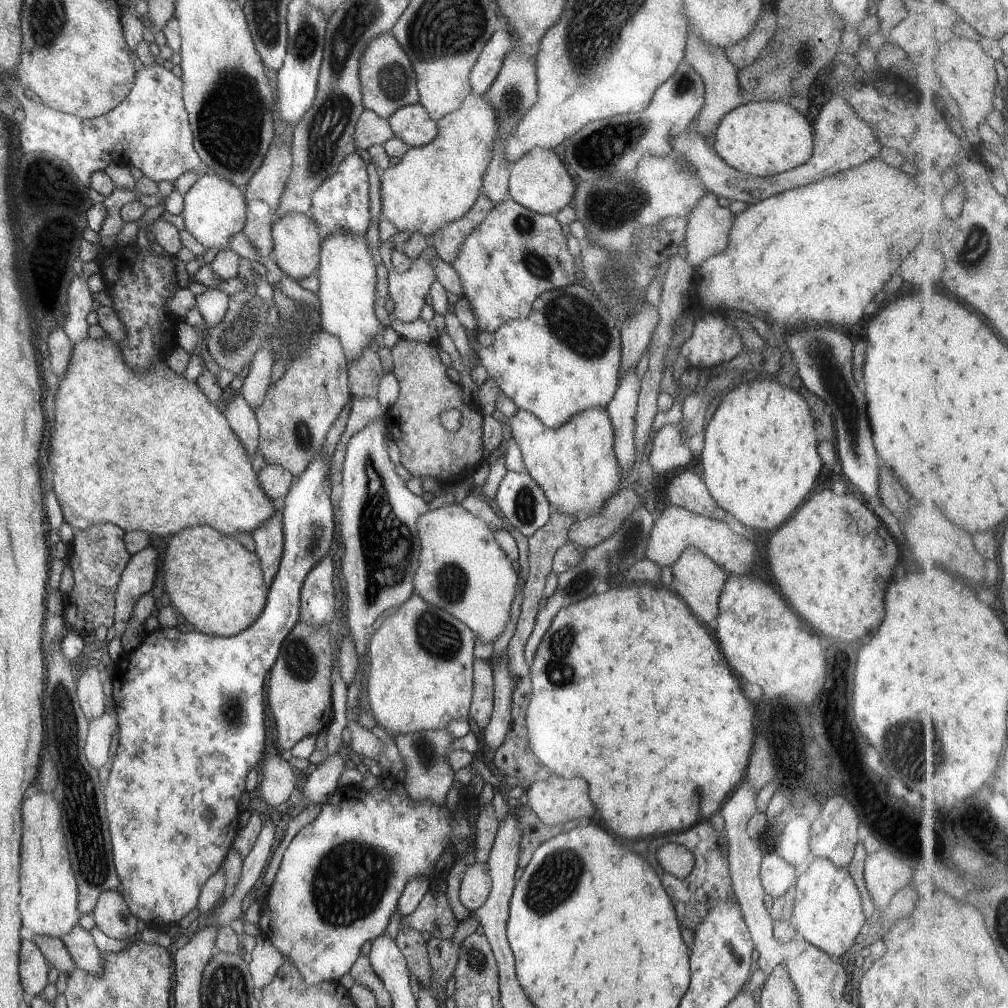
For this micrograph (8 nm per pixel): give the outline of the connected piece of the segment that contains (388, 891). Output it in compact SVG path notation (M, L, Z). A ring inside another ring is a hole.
M379 778L377 786L369 792L362 792L355 785L338 785L329 800L321 805L315 820L293 836L285 848L272 886L262 898L258 921L261 936L269 939L281 955L293 962L309 986L338 981L349 971L363 943L384 932L405 884L418 875L436 876L434 864L448 842L456 851L454 860L463 858L468 845L473 847L474 824L467 822L466 814L462 815L457 806L448 813L445 804L439 807L428 801L411 801L403 786L395 780L391 780L391 788L387 784L389 778Z

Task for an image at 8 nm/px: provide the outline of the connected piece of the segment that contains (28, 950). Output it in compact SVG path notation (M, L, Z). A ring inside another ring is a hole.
M21 940L21 984L25 984L25 994L39 995L47 982L47 962L39 948Z

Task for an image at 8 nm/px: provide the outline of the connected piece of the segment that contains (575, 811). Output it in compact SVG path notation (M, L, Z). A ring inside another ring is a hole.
M548 774L541 781L531 783L525 794L527 795L527 807L544 826L563 825L572 820L585 822L595 812L593 804L589 802L589 796L587 796L587 784L581 778L563 779L554 774Z

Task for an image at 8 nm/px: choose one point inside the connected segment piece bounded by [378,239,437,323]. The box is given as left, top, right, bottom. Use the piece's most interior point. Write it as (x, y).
(407, 290)

